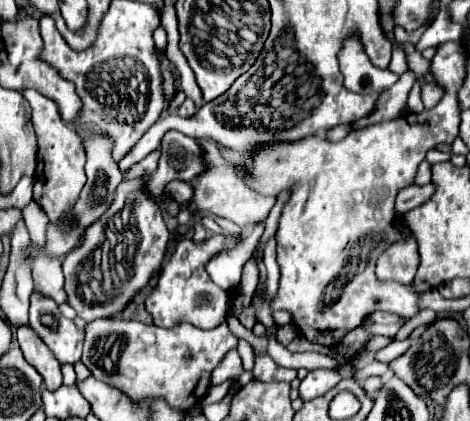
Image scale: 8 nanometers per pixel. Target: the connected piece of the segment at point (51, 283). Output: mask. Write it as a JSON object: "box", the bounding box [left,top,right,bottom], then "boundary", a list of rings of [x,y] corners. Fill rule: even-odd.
{"box":[32,254,66,302],"boundary":[[[38,254],[36,262],[32,264],[34,290],[42,290],[46,298],[54,298],[54,302],[66,302],[64,294],[64,274],[62,274],[62,260],[60,258],[44,258]]]}

